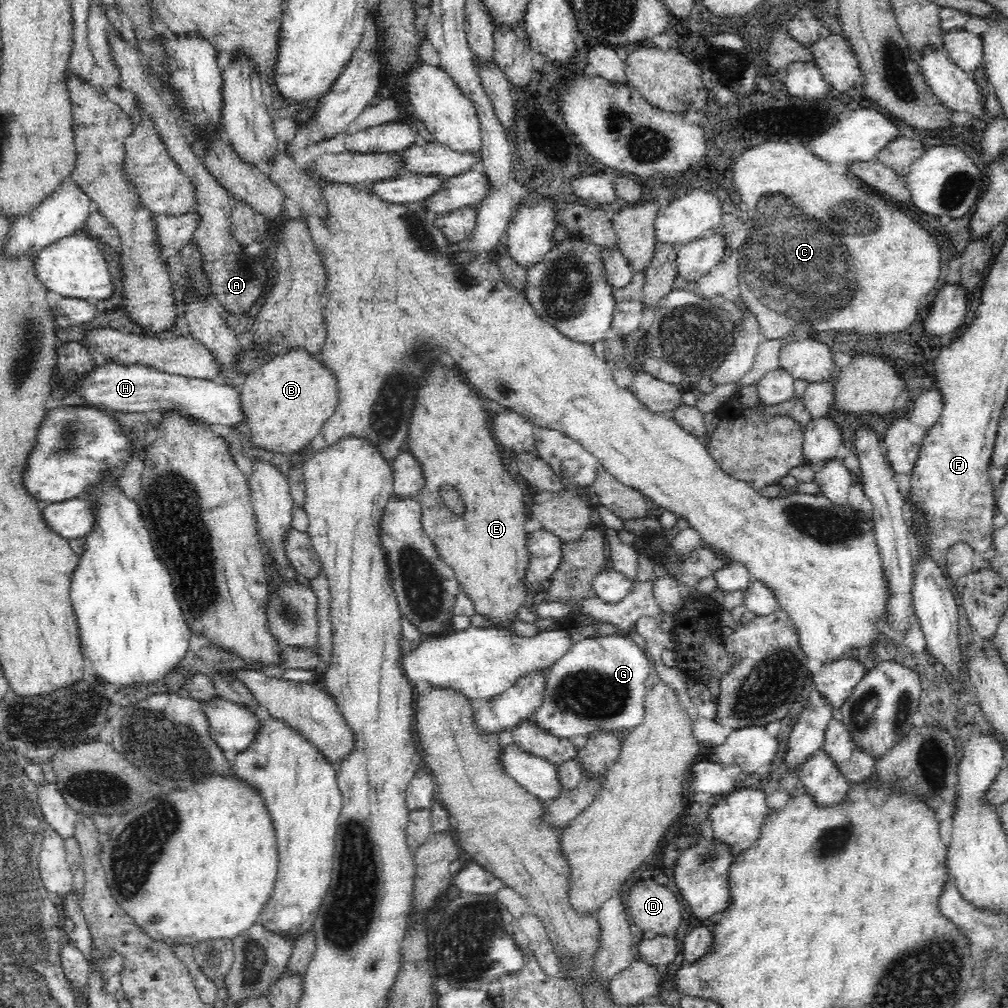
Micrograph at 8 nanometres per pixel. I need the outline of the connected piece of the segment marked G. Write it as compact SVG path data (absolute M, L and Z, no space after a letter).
M628 632L584 637L573 642L568 650L550 666L544 704L530 717L536 719L536 723L542 725L544 731L560 737L571 738L582 735L587 738L587 734L596 729L612 729L614 733L624 734L640 724L643 719L646 694L644 682L653 669L654 665L646 650L642 650Z

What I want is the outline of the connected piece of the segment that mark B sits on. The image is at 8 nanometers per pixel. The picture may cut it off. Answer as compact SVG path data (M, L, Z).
M290 347L278 353L272 360L261 365L260 368L252 371L248 376L241 379L240 391L242 409L246 413L246 432L252 432L250 443L252 447L263 448L265 450L280 453L298 453L310 444L319 441L321 428L325 420L332 416L339 403L338 378L336 372L329 368L318 355L308 353L308 349L302 347Z

